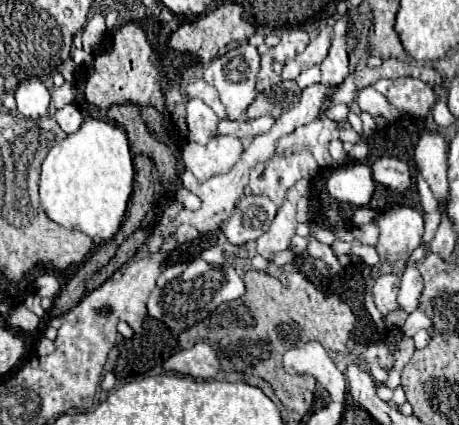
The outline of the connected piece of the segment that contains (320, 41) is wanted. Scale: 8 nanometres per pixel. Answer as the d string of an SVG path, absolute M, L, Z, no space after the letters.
M326 26L320 30L320 34L310 40L310 44L306 46L306 50L302 54L298 54L292 62L288 62L282 70L282 80L294 80L298 78L298 74L314 64L320 64L326 56L328 56L328 48L332 44L332 26Z

